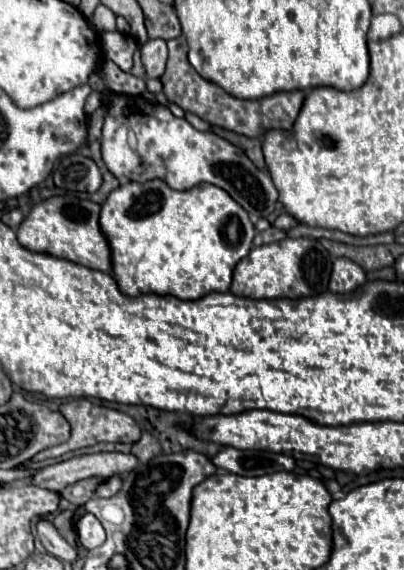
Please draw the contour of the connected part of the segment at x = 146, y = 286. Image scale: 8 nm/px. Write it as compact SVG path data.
M161 179L147 183L125 183L109 193L99 217L101 233L111 249L113 279L125 295L157 291L159 295L177 295L179 299L201 299L209 291L227 291L235 265L251 251L255 227L247 211L231 199L227 191L201 183L187 191L175 191Z

